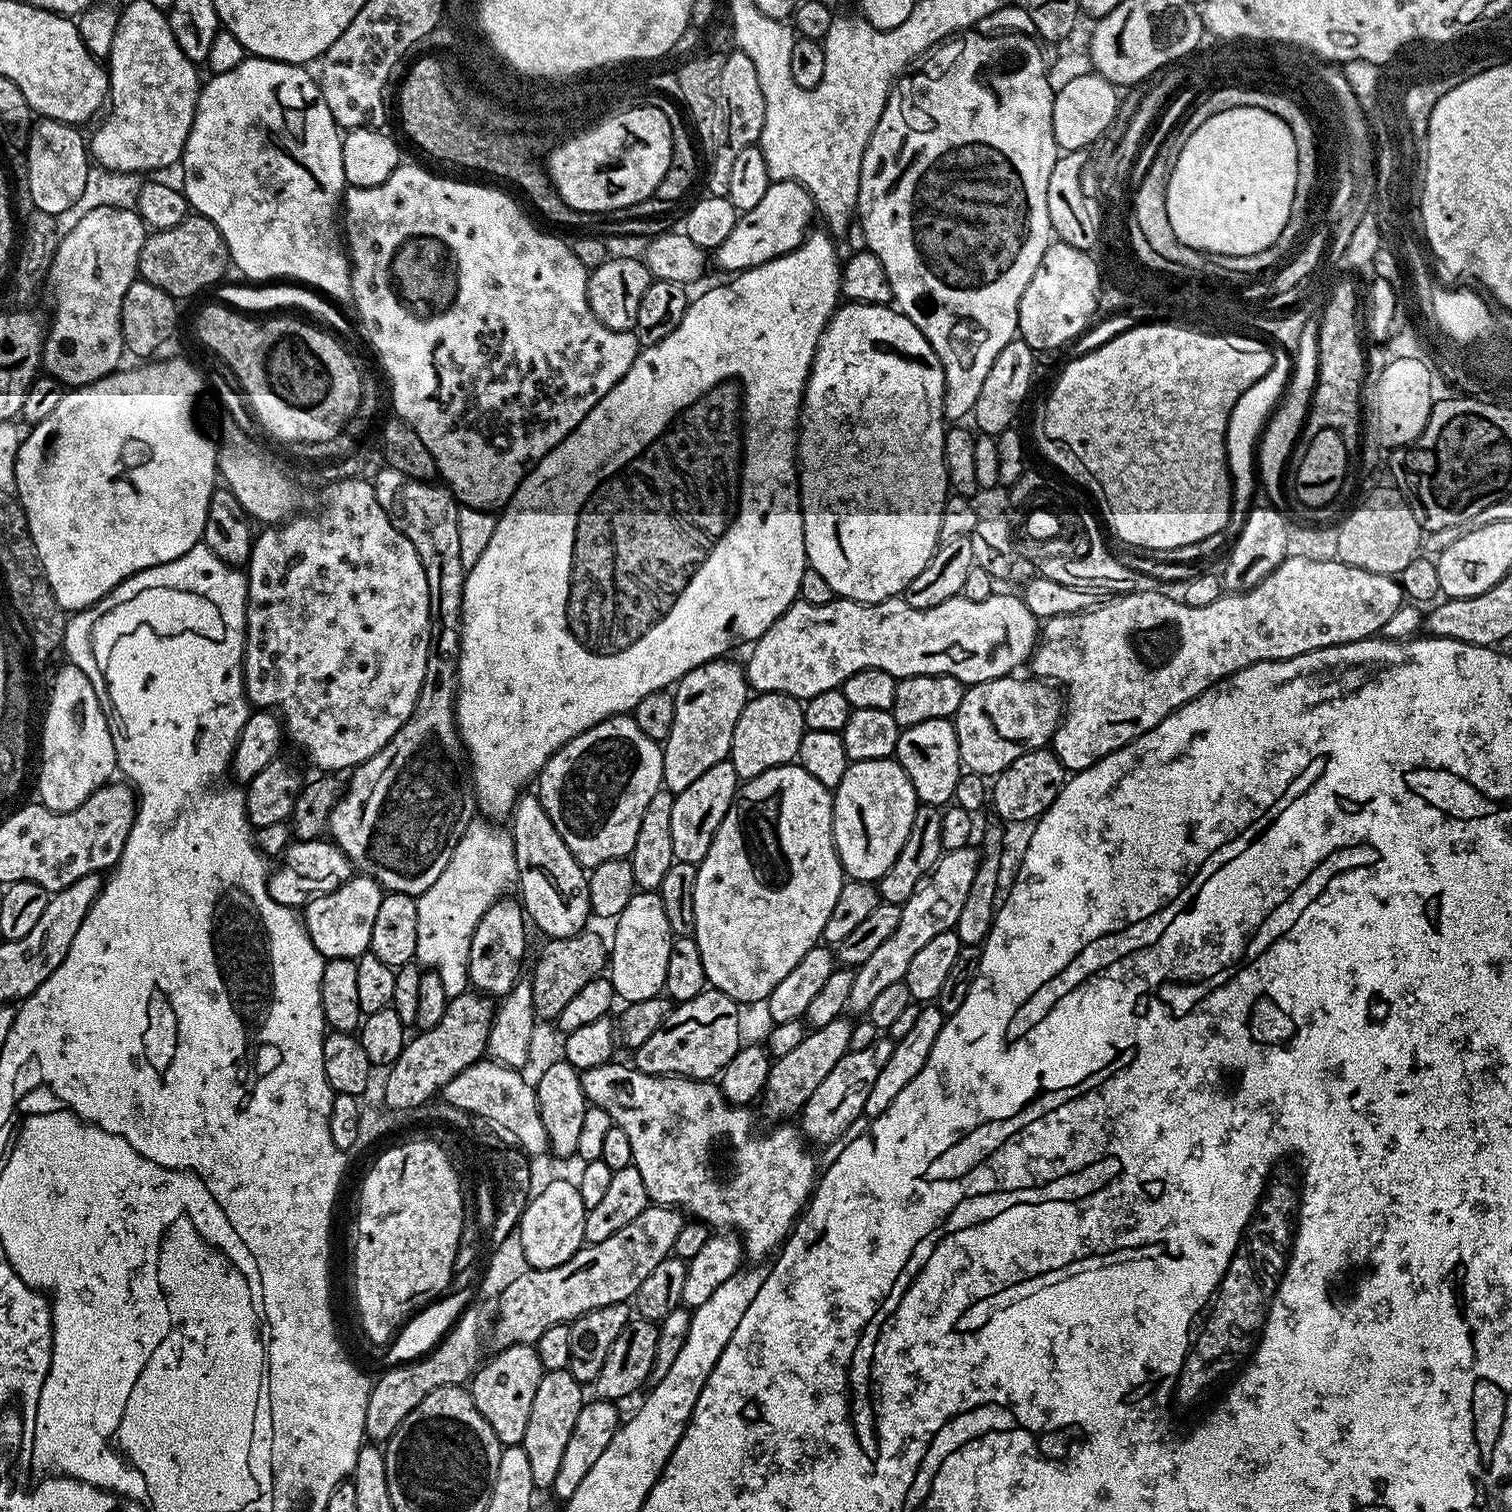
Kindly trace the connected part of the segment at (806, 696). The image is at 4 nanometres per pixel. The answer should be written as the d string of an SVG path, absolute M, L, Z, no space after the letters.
M993 594L990 598L983 600L983 602L970 602L970 598L959 595L950 598L946 602L942 602L938 606L930 606L929 608L915 608L907 604L903 598L883 600L877 604L859 604L856 600L833 598L833 600L826 602L822 606L814 606L810 602L797 599L796 603L790 605L751 645L752 653L748 656L748 664L746 663L746 675L749 685L751 685L757 693L781 692L787 696L793 696L795 700L801 702L814 698L814 694L822 694L822 690L840 688L846 682L846 678L850 678L858 670L886 670L886 674L897 678L906 676L949 676L967 686L977 684L978 682L990 682L994 678L1011 676L1017 670L1020 670L1016 668L1022 667L1023 664L1025 667L1025 665L1031 661L1032 652L1036 648L1037 639L1038 617L1026 607L1023 599L1021 599L1019 595L1000 596L1000 594Z

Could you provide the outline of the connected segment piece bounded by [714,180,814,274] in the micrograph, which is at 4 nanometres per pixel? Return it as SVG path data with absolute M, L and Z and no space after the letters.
M777 180L769 183L762 202L754 206L754 210L743 213L726 240L714 250L716 264L725 268L728 274L739 274L747 268L765 264L775 256L785 256L804 243L814 216L812 195L804 187L793 180Z

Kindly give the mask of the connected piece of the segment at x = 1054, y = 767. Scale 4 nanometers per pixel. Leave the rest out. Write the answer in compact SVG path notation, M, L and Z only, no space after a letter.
M1051 747L1035 748L1022 758L1014 758L1006 770L994 777L990 784L990 808L993 808L1001 821L1009 820L1012 824L1024 824L1040 819L1049 806L1058 798L1066 783L1066 769Z

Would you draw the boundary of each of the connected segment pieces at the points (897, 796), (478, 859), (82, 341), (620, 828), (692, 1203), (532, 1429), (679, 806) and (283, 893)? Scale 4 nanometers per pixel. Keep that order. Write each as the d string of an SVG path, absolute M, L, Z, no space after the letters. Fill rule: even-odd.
M895 759L849 763L832 798L832 833L845 873L853 880L879 882L906 846L917 807L914 786Z
M473 818L466 826L462 838L458 838L458 846L454 846L454 854L450 854L450 862L446 862L446 870L438 874L434 886L416 897L418 906L418 946L415 963L429 972L436 972L442 978L442 990L450 994L459 994L469 987L468 955L470 942L482 914L490 910L490 906L505 895L508 887L518 880L516 871L516 855L511 831L504 826L493 826L487 819Z
M110 205L98 206L86 212L83 218L80 218L77 226L71 230L70 234L61 237L59 246L56 247L56 253L52 259L52 268L46 277L47 287L52 287L52 321L47 321L46 335L44 337L44 354L42 357L42 368L51 379L57 380L68 388L84 387L93 384L94 381L101 380L103 377L109 376L121 364L119 364L122 354L125 355L124 335L121 332L121 308L122 298L126 296L126 291L133 282L138 278L139 266L138 260L141 258L142 246L145 245L145 238L148 235L147 224L141 219L138 212L131 207L125 206L111 207Z
M621 714L598 722L559 748L540 772L538 795L570 854L591 870L607 860L632 855L642 814L663 782L661 745L646 738L631 715Z
M609 1062L602 1066L583 1069L580 1072L580 1085L584 1091L584 1098L589 1105L593 1108L606 1110L606 1114L610 1114L613 1125L621 1128L626 1133L626 1138L630 1138L632 1167L638 1170L638 1174L642 1174L642 1182L646 1185L646 1194L649 1201L656 1206L667 1206L683 1210L689 1217L699 1220L701 1224L708 1225L709 1229L735 1230L742 1237L744 1251L749 1261L764 1262L768 1255L771 1257L788 1239L818 1183L818 1168L816 1172L816 1160L812 1157L811 1152L813 1149L810 1147L809 1141L802 1135L801 1129L796 1126L791 1128L788 1125L791 1123L784 1122L779 1126L773 1127L776 1128L773 1132L752 1132L752 1116L748 1113L749 1109L730 1103L720 1093L719 1087L715 1083L706 1080L691 1080L685 1076L651 1076L645 1072L638 1071L635 1066L628 1065L627 1068L624 1064L616 1063Z
M567 1368L545 1372L542 1382L538 1382L538 1394L534 1394L534 1406L530 1406L530 1422L526 1425L526 1434L524 1435L524 1443L522 1445L526 1450L526 1458L530 1458L530 1475L534 1478L534 1486L537 1490L551 1489L554 1478L558 1475L558 1466L562 1463L562 1453L566 1450L568 1443L570 1443L570 1434L574 1431L574 1421L578 1418L578 1410L582 1410L582 1406L586 1403L584 1392L585 1389L576 1381L574 1374L568 1372Z
M726 759L710 766L710 770L690 782L686 790L675 793L674 811L670 813L670 834L674 837L677 860L697 866L703 862L710 850L710 842L714 842L718 826L722 826L722 818L726 818L732 801L736 799L736 789L740 783L740 775L734 770L731 759Z
M328 838L318 840L296 840L289 843L288 849L283 856L279 857L275 874L268 877L268 893L270 898L279 900L282 906L293 910L303 909L308 901L322 894L330 894L338 890L354 875L352 864L346 858L343 850ZM276 872L280 875L280 880L276 877ZM280 884L280 892L276 887Z

